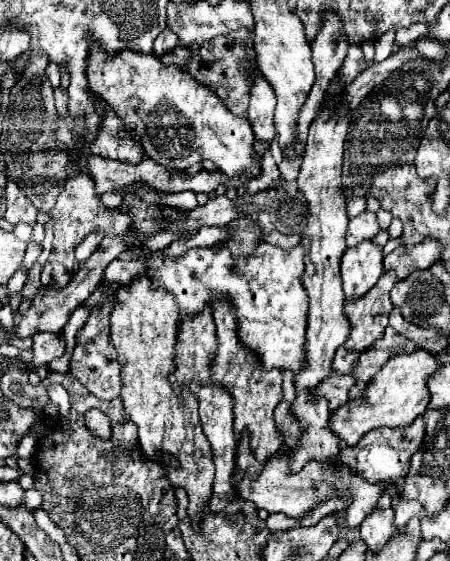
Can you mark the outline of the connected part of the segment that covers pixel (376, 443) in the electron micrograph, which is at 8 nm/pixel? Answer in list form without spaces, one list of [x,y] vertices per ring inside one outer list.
[[[420,416],[406,428],[376,428],[376,430],[370,430],[356,446],[342,448],[338,460],[340,460],[340,464],[344,464],[344,468],[352,468],[352,472],[360,472],[360,476],[364,476],[364,480],[368,480],[370,484],[376,484],[376,482],[396,484],[408,474],[410,458],[422,446],[424,428],[426,428],[426,424]]]

